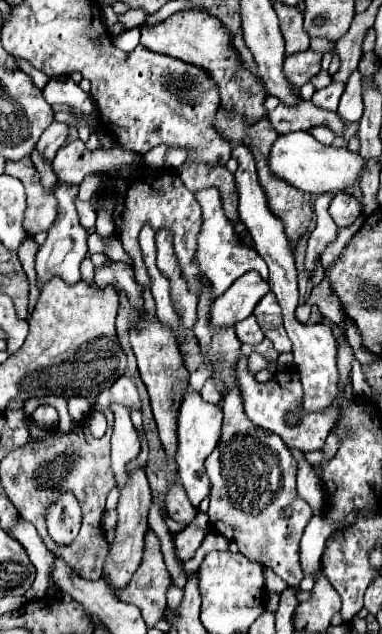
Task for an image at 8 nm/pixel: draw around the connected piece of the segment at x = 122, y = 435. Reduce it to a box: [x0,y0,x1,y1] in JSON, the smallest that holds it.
[110,402,140,490]

